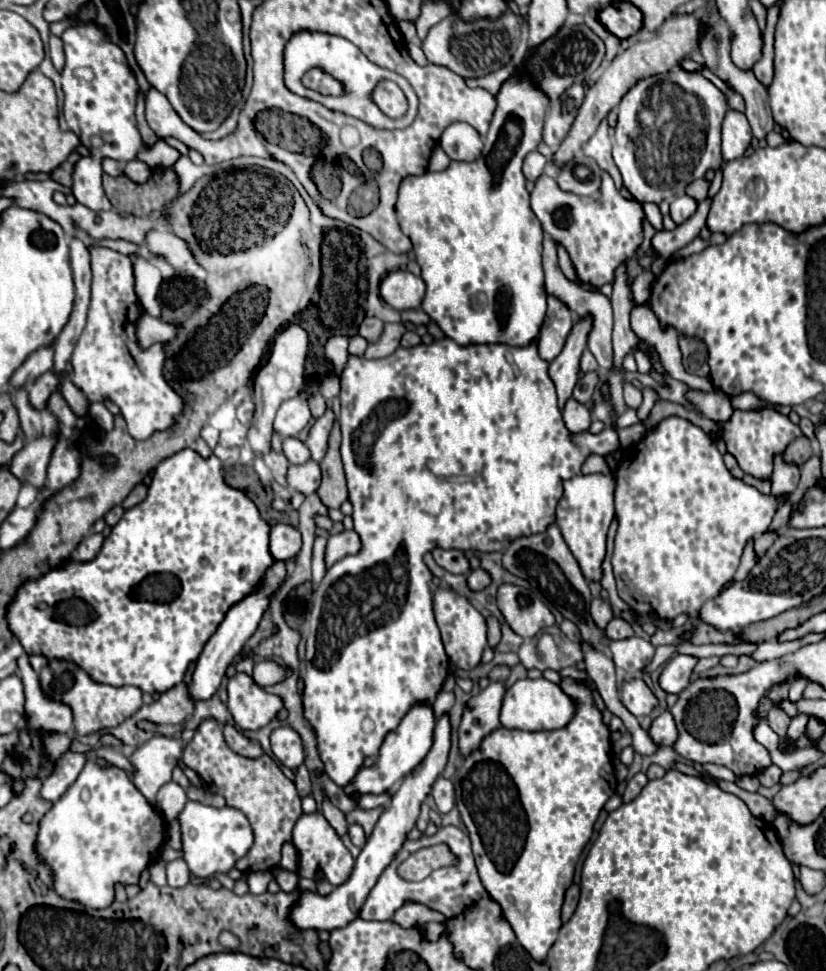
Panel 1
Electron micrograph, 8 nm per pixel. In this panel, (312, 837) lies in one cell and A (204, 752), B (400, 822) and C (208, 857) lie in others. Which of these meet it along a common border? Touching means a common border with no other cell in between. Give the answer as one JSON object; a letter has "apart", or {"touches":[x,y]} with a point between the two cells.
{"A":{"touches":[293,827]},"B":{"touches":[348,877]},"C":"apart"}

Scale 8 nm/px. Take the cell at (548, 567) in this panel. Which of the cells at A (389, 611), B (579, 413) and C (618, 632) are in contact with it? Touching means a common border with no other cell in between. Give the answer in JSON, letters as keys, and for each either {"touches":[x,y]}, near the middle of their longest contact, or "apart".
{"A":{"touches":[529,535]},"B":"apart","C":{"touches":[606,635]}}

